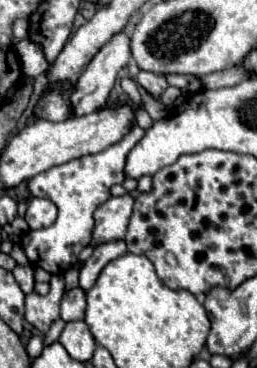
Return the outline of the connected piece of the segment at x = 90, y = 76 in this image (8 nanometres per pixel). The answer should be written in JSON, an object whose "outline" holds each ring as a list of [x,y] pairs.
{"outline":[[[125,30],[111,36],[93,56],[77,80],[77,92],[71,96],[75,116],[95,112],[105,106],[117,74],[131,58],[131,38]]]}

